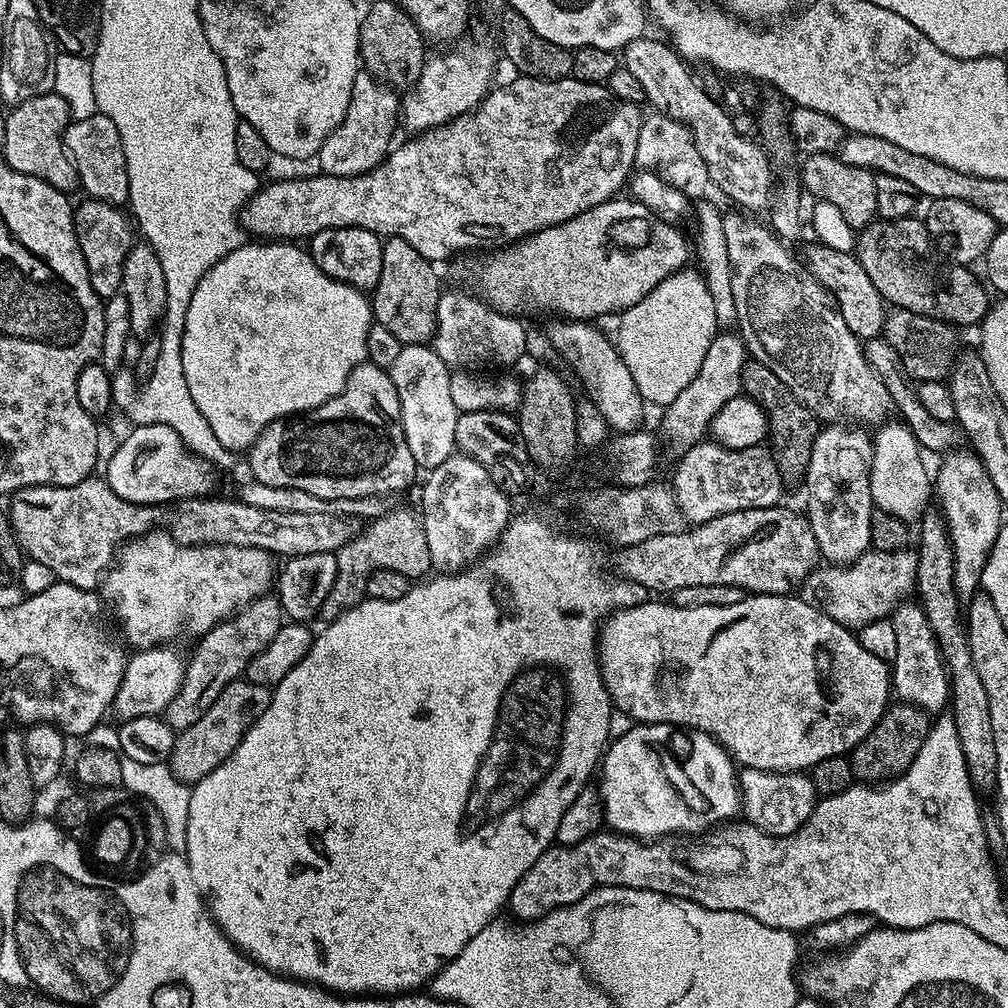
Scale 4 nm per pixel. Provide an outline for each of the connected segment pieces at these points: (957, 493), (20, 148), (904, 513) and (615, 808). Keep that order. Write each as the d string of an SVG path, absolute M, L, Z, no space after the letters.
M948 454L940 464L940 473L934 476L934 492L940 495L939 511L942 513L952 541L954 558L953 584L956 595L960 598L971 598L980 588L982 570L988 561L988 554L998 534L1000 525L1005 519L1005 505L1000 502L990 474L986 474L984 464L975 454Z
M50 91L45 96L15 105L9 112L12 113L4 120L4 161L14 170L38 178L60 192L77 191L76 168L64 147L64 129L70 123L66 102Z
M898 420L885 424L872 438L869 478L873 505L877 511L912 522L919 519L929 505L927 502L932 496L932 478L930 472L928 476L922 460L923 451L906 425Z
M637 723L635 728L628 734L613 739L607 745L602 757L602 763L598 768L598 780L600 776L600 792L598 791L598 804L602 809L602 820L613 833L623 834L631 838L668 838L671 832L704 832L723 820L728 820L732 815L741 811L740 786L738 783L738 768L727 750L717 740L700 732L696 728L677 728L674 724L641 724Z

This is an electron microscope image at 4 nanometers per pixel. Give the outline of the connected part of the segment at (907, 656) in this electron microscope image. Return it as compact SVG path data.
M901 602L892 609L890 619L895 633L895 645L897 653L890 661L890 684L901 701L923 708L929 714L936 714L940 707L949 703L948 695L948 672L944 668L944 659L936 645L934 634L931 632L930 624L926 620L926 614L916 602Z

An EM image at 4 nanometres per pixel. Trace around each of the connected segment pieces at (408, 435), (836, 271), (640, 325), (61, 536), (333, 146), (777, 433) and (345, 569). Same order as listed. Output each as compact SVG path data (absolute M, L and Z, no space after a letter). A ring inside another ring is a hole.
M405 344L390 371L394 390L398 390L406 446L410 446L410 454L414 454L417 469L442 466L442 462L457 451L454 426L458 413L450 395L452 372L428 344Z
M821 244L814 246L806 270L829 291L837 302L836 309L840 317L856 337L864 342L879 337L884 330L888 308L886 301L878 294L873 282L867 277L860 260L851 252L840 252Z
M692 268L682 269L660 280L650 294L644 295L638 303L621 313L619 320L618 336L614 338L616 348L626 363L627 370L633 375L640 396L645 403L656 404L658 408L665 408L672 403L680 390L684 390L698 374L706 352L720 328L712 294L702 274Z
M89 478L74 486L24 488L11 497L10 503L12 529L21 549L31 559L48 566L57 581L85 590L95 589L103 581L122 546L153 530L168 533L172 529L170 510L176 510L175 502L126 502L126 498L114 494L107 479L96 479Z
M361 70L354 78L354 90L350 94L350 106L346 106L346 118L322 142L318 153L319 171L326 176L357 176L376 168L393 147L392 134L398 130L401 115L401 97L393 85L377 79L367 70Z
M749 359L741 372L741 389L743 395L750 397L760 404L760 408L768 415L768 436L770 449L776 458L783 477L803 477L810 460L811 447L815 442L818 424L814 417L813 409L803 404L795 394L788 389L786 382L774 374L757 360Z
M404 508L387 512L365 523L356 533L356 537L346 542L346 546L342 546L336 553L336 577L326 602L320 608L321 621L337 620L346 610L358 606L361 600L365 599L367 580L375 571L383 568L396 570L409 578L415 578L415 576L424 578L433 571L423 519L415 511L407 512Z

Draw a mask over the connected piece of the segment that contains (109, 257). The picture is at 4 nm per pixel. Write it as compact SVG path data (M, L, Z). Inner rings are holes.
M84 198L81 201L81 204L75 205L72 213L78 246L86 258L90 286L100 295L101 301L110 300L113 296L121 295L124 283L122 266L126 262L126 254L132 249L134 243L134 237L132 237L134 228L129 217L125 213L125 217L120 213L123 211L119 207L91 198Z

